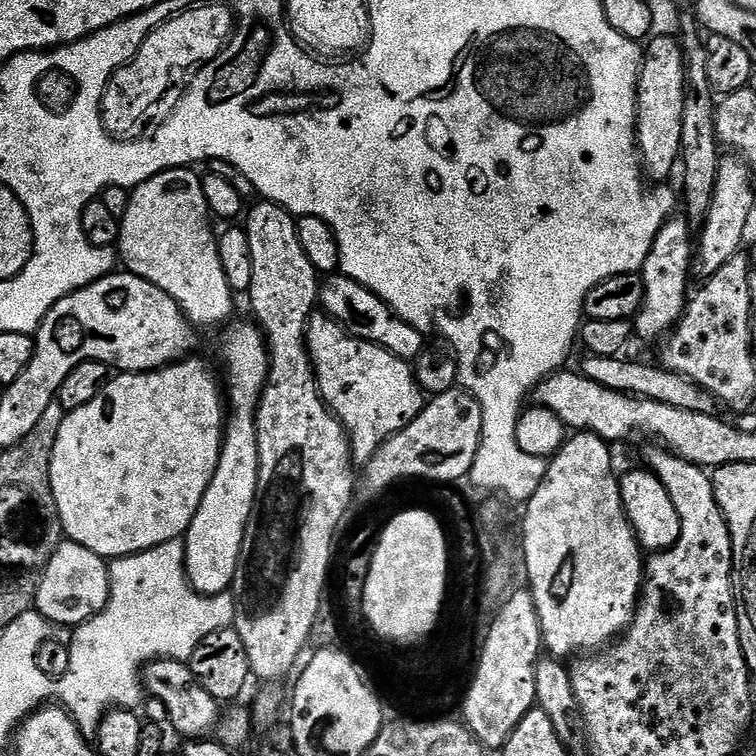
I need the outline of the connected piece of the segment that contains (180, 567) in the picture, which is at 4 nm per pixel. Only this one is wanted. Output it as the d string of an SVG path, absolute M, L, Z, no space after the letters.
M171 540L157 548L139 552L133 556L122 556L111 561L108 570L110 594L108 604L99 614L79 625L70 639L70 670L55 681L56 696L68 709L72 721L86 738L95 737L104 713L117 708L136 710L141 707L145 695L141 680L145 664L153 660L187 660L194 654L198 642L206 634L214 634L223 628L233 627L236 618L236 601L231 595L202 596L193 590L184 570L184 541Z

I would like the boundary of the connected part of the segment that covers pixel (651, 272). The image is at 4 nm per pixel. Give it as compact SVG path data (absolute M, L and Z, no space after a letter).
M673 214L658 230L658 238L646 254L646 262L640 267L639 278L644 283L644 300L640 311L634 317L634 332L644 340L656 340L667 337L684 313L684 306L690 299L688 276L692 272L694 259L694 228L683 215Z

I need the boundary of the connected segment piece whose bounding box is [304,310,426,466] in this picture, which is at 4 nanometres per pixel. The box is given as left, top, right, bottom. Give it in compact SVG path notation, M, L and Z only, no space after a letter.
M323 310L309 318L304 342L320 397L350 437L352 460L367 465L372 455L394 434L410 426L424 408L425 389L416 381L413 365L382 346L357 340Z

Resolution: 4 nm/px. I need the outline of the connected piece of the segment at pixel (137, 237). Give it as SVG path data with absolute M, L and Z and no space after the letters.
M191 167L171 168L154 174L154 178L131 189L126 214L120 217L118 249L120 248L120 256L124 259L123 267L127 271L166 290L166 294L170 294L170 298L178 302L189 324L200 329L212 328L215 324L224 326L233 319L234 294L226 282L226 274L222 271L222 258L218 258L216 245L218 236L215 231L212 233L213 221L206 206L206 194L202 194L202 176L196 172L199 171Z

